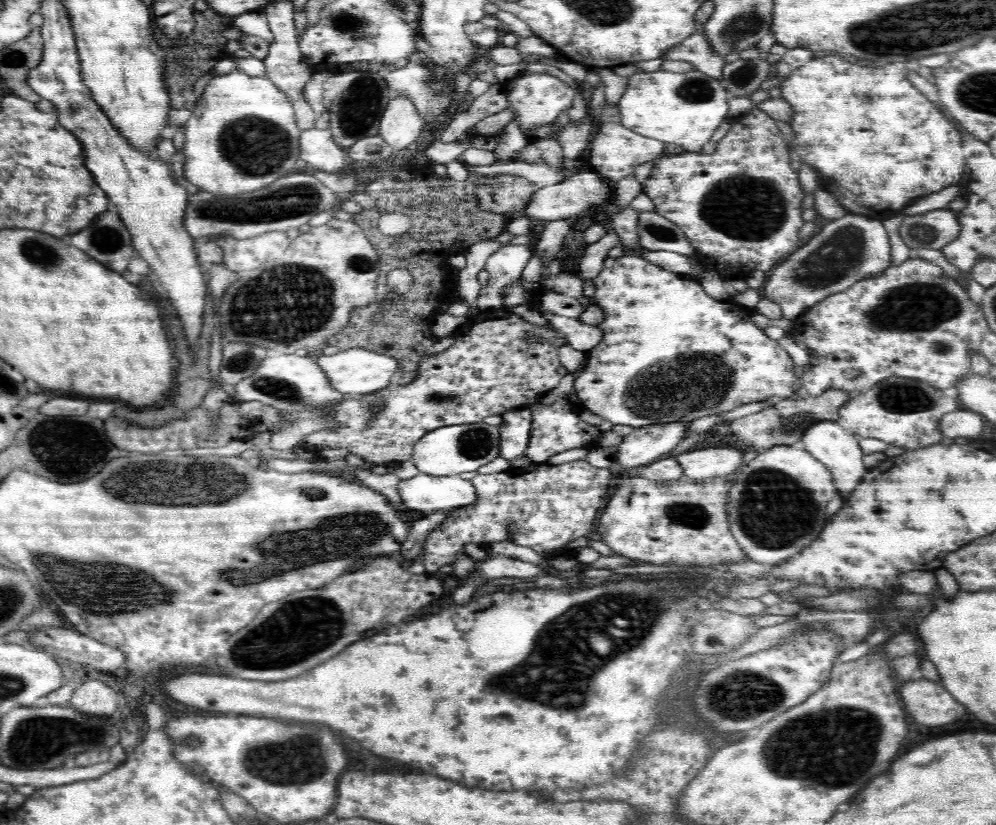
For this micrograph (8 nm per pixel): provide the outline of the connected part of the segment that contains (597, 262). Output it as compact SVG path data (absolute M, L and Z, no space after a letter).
M608 218L600 224L606 228L606 236L598 242L588 244L585 255L581 258L578 275L584 280L593 280L602 270L604 259L608 256L612 247L620 245L620 239L610 225Z

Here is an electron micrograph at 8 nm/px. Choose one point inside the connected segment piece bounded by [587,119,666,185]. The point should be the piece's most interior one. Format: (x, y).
(615, 151)

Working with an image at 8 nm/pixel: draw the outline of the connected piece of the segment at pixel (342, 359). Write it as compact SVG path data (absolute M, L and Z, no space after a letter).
M362 348L344 350L335 355L320 354L320 358L315 358L315 361L327 374L331 387L348 396L365 395L386 388L394 383L399 372L399 364L395 358Z

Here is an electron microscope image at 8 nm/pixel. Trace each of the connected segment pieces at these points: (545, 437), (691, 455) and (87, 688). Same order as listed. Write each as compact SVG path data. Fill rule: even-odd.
M559 399L553 404L534 403L528 405L531 410L532 428L530 430L530 440L527 451L524 453L533 464L545 464L546 461L555 454L575 449L596 446L600 428L592 426L588 422L580 420L579 407L574 407L568 399Z
M704 448L678 456L685 480L706 480L737 471L742 464L742 452L733 448Z
M98 679L79 683L68 704L90 715L110 717L119 708L118 694L106 682Z

